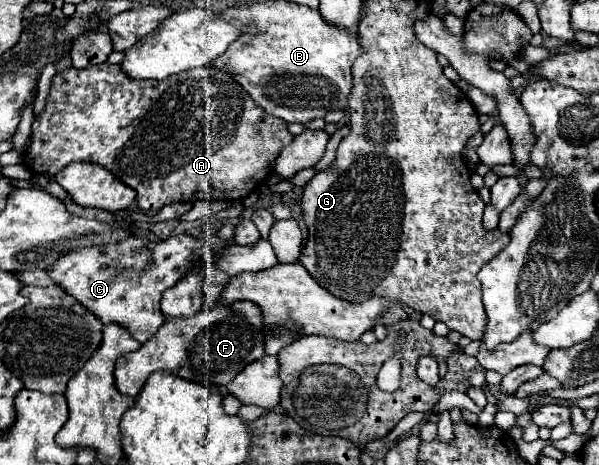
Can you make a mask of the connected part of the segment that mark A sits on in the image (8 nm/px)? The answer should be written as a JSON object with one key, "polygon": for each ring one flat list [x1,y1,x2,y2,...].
{"polygon":[[101,63,87,69,69,67,51,79,45,109,33,121,23,165,35,175,53,177,73,161,97,163,137,191,139,209,159,211,175,201,239,201,247,197,273,173,275,159,291,141,287,123,257,107,225,71,197,67,167,81,133,81,121,73,119,65]]}

